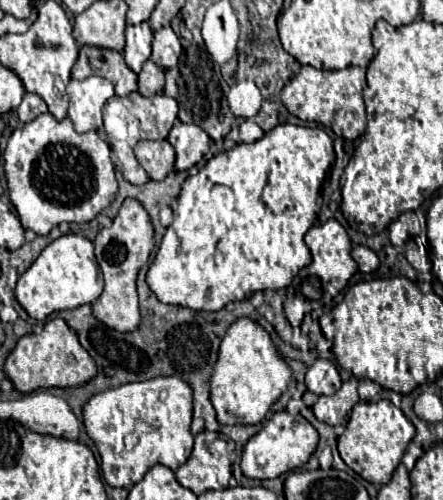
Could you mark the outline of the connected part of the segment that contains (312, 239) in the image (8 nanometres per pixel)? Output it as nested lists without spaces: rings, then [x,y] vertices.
[[[331,217],[321,225],[313,225],[305,235],[305,243],[311,249],[313,261],[295,275],[293,283],[287,287],[285,299],[285,313],[293,327],[301,325],[305,313],[311,311],[311,301],[323,301],[323,305],[329,305],[347,287],[351,275],[357,271],[357,263],[351,257],[351,239],[337,219]]]

